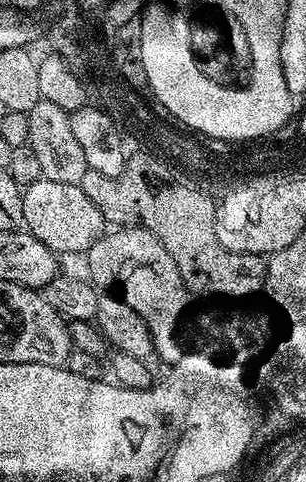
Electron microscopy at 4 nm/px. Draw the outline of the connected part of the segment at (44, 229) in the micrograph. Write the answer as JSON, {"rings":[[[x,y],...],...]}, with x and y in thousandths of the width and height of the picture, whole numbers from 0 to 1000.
{"rings":[[[134,367],[75,388],[65,452],[75,475],[134,500],[183,531],[229,523],[271,529],[346,477],[333,440],[307,432],[304,419],[281,409],[281,398],[268,398],[255,382],[190,382],[176,373]]]}

